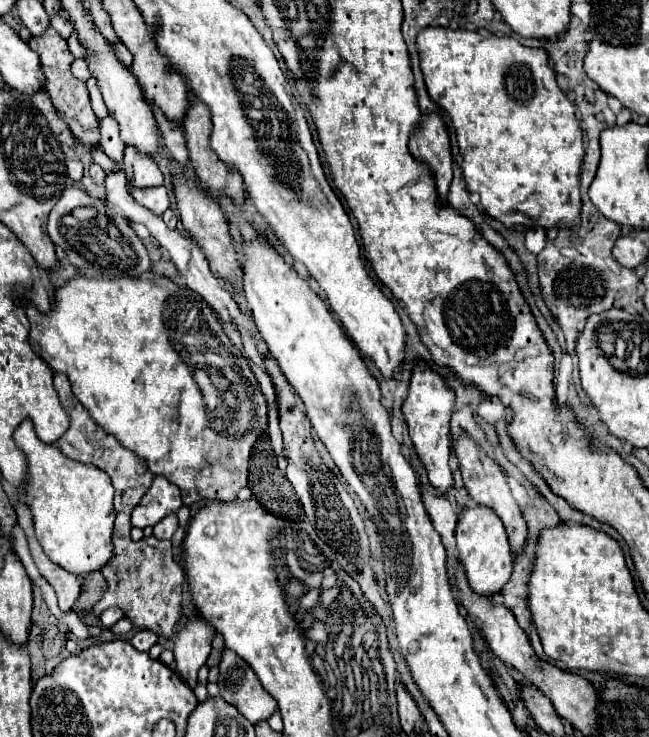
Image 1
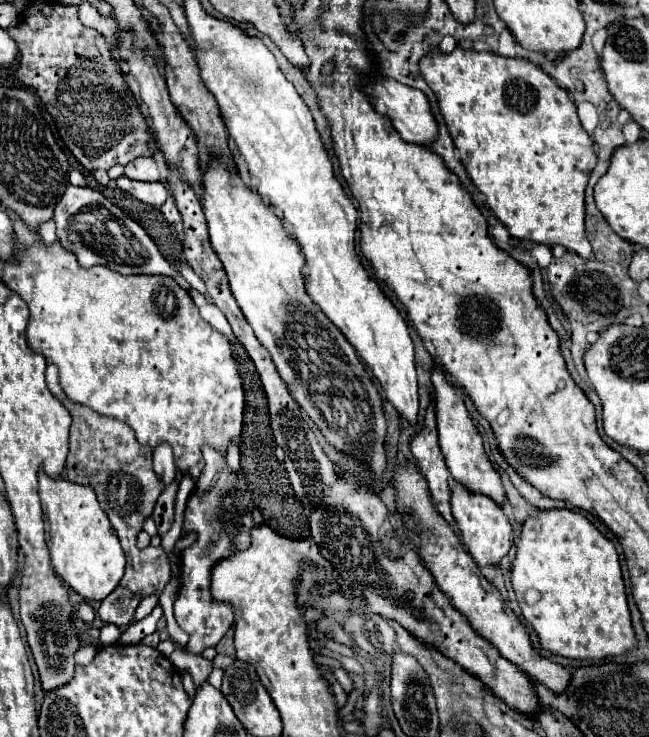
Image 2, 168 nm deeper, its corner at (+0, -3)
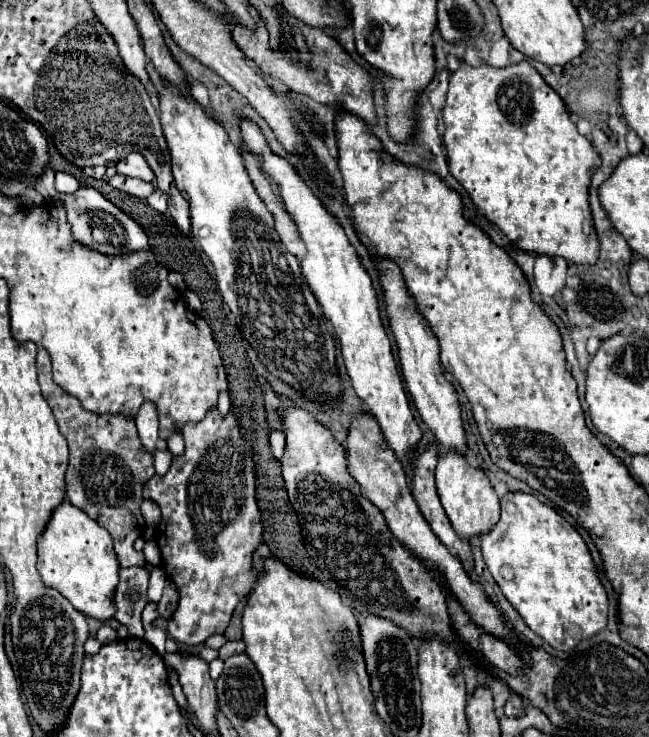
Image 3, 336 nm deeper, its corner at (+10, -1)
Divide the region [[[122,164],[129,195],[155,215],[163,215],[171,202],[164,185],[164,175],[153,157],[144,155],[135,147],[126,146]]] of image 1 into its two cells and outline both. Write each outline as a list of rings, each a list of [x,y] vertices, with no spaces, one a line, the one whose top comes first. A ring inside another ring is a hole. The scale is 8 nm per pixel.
[[[126,146],[122,164],[127,181],[130,181],[134,187],[147,188],[164,185],[164,175],[153,157],[144,155],[135,147]]]
[[[127,181],[129,195],[135,199],[140,206],[146,207],[155,213],[155,215],[163,215],[170,208],[170,199],[165,185],[159,187],[139,188],[134,187],[130,181]]]

